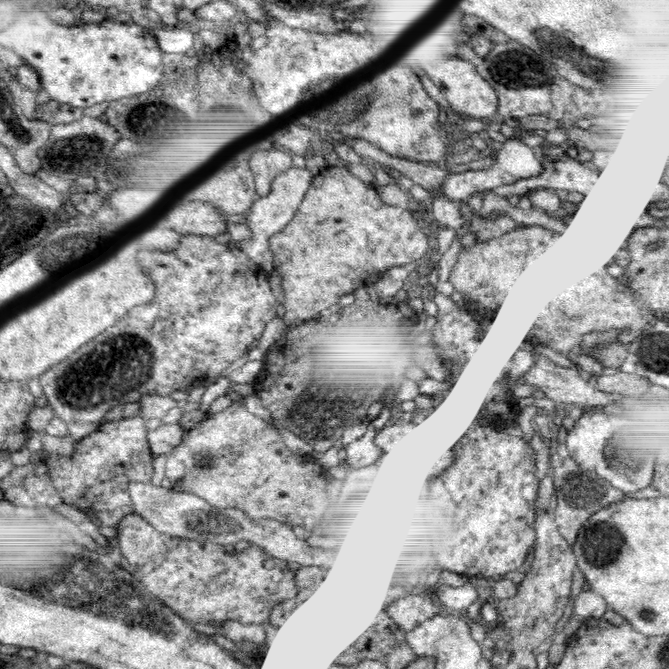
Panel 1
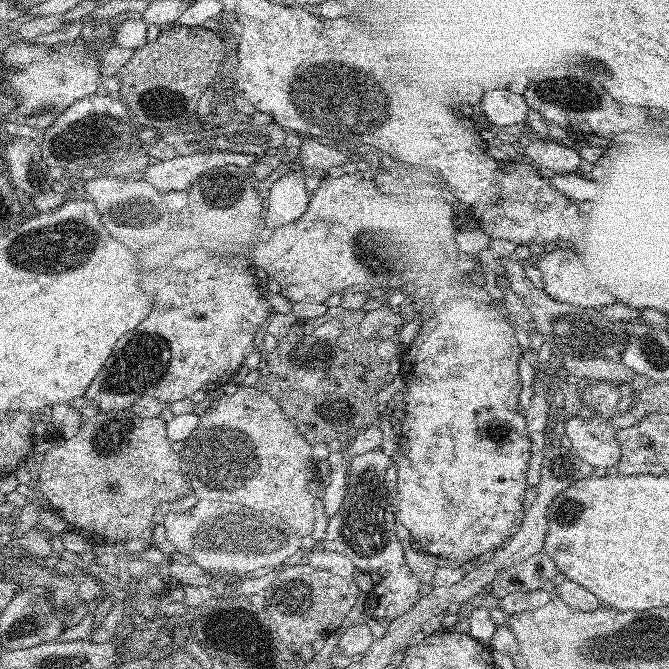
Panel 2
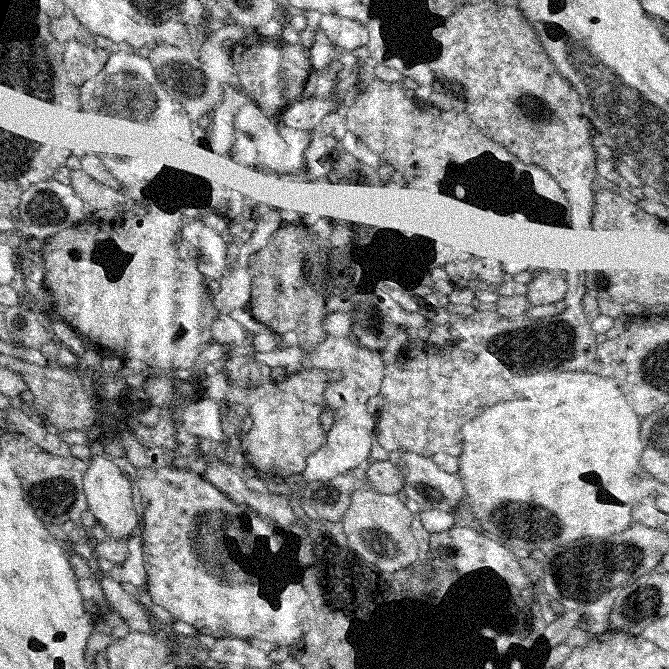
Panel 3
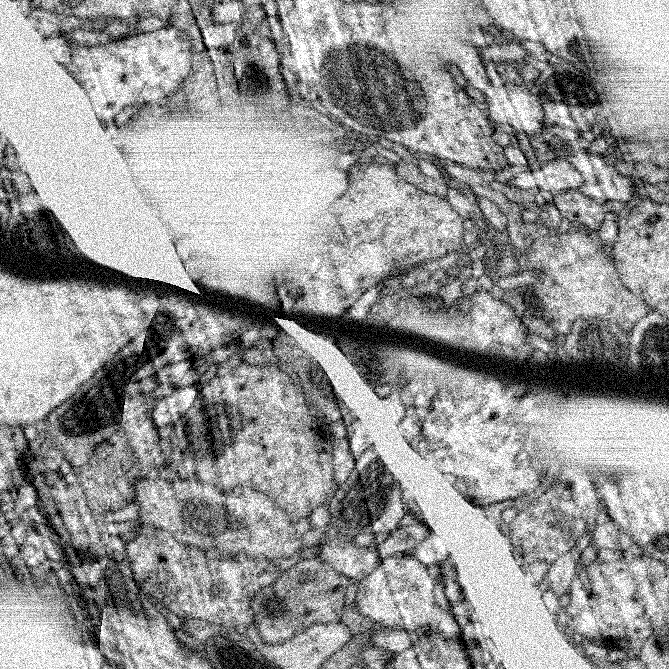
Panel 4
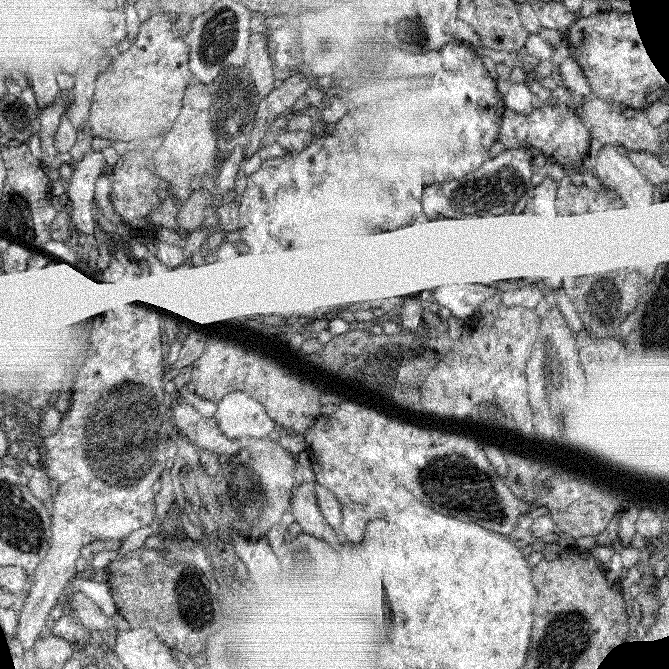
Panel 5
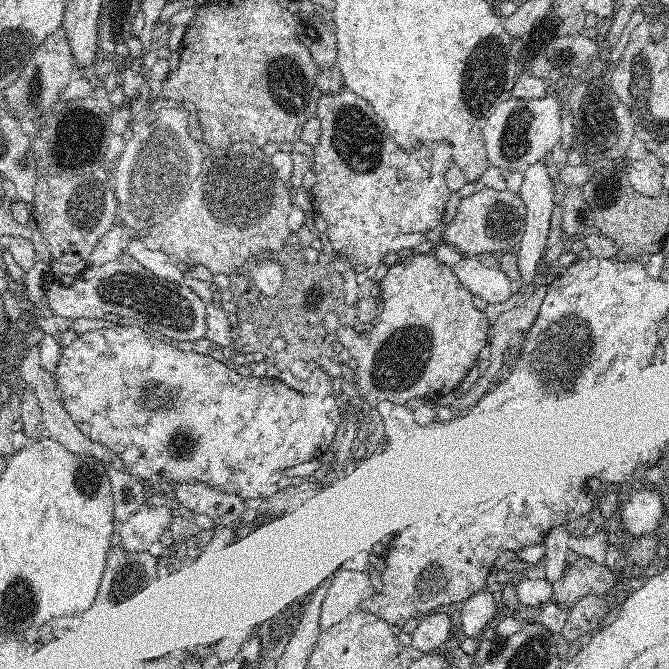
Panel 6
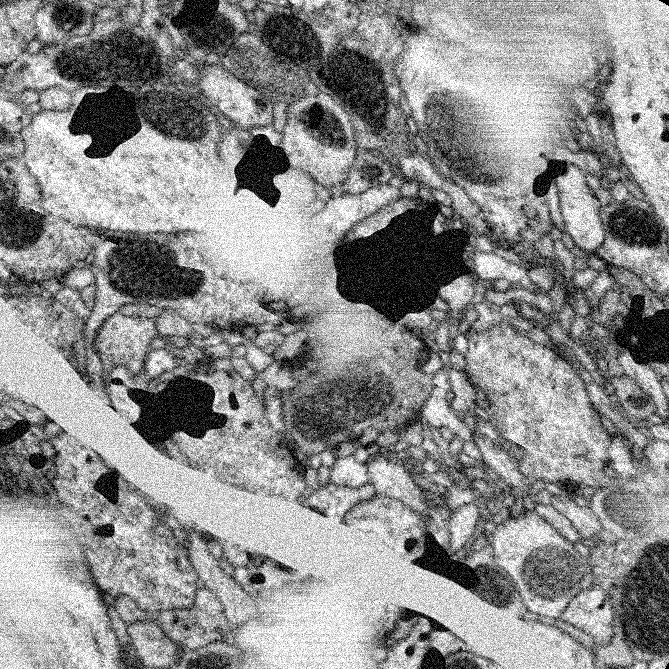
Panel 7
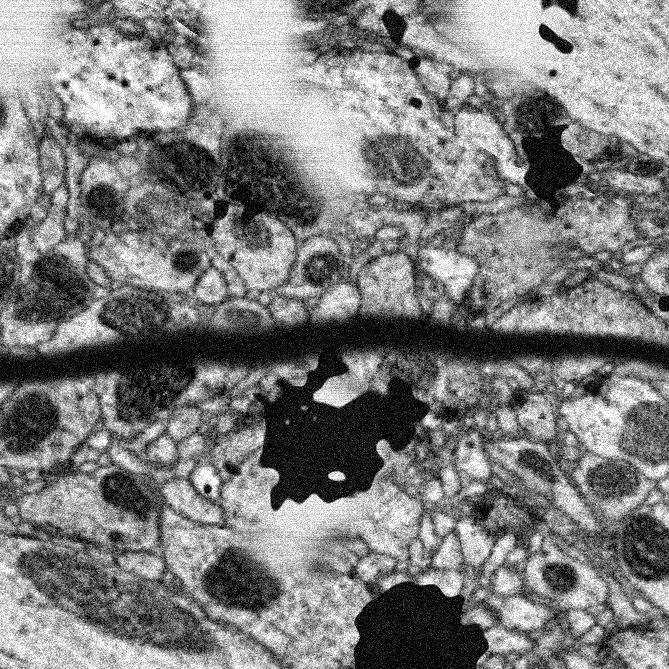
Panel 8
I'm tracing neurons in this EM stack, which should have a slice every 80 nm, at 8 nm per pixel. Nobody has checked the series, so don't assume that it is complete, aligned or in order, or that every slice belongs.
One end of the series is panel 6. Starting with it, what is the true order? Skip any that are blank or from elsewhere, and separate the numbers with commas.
6, 2, 5, 4, 1, 7, 3, 8

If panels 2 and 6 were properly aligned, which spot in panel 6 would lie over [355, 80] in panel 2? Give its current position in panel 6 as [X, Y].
[569, 381]

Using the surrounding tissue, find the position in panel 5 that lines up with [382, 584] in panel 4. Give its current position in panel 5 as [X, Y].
[563, 134]

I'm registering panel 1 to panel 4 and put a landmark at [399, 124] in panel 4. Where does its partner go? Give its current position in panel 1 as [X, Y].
[344, 110]

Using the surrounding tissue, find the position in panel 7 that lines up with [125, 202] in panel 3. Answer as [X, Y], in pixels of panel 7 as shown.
[555, 507]

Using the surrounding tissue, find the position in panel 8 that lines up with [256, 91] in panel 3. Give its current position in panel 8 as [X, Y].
[502, 484]

